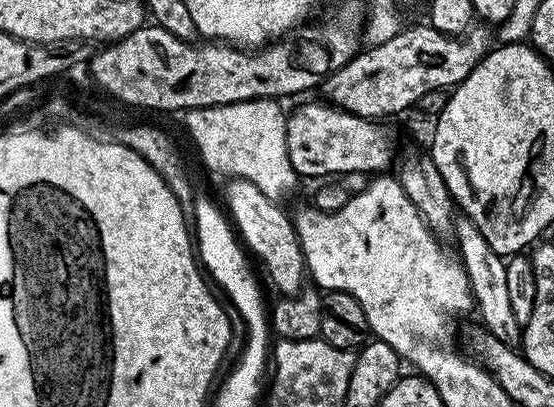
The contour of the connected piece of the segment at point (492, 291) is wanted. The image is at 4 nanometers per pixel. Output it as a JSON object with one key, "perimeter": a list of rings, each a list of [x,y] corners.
{"perimeter":[[[461,218],[455,224],[455,237],[461,264],[469,279],[473,291],[473,302],[476,315],[481,315],[480,323],[486,332],[495,334],[499,342],[520,345],[523,335],[523,325],[515,318],[515,309],[511,306],[511,294],[507,291],[507,260],[506,257],[495,254],[491,246],[487,246],[487,238],[479,234],[479,230],[467,219]]]}

